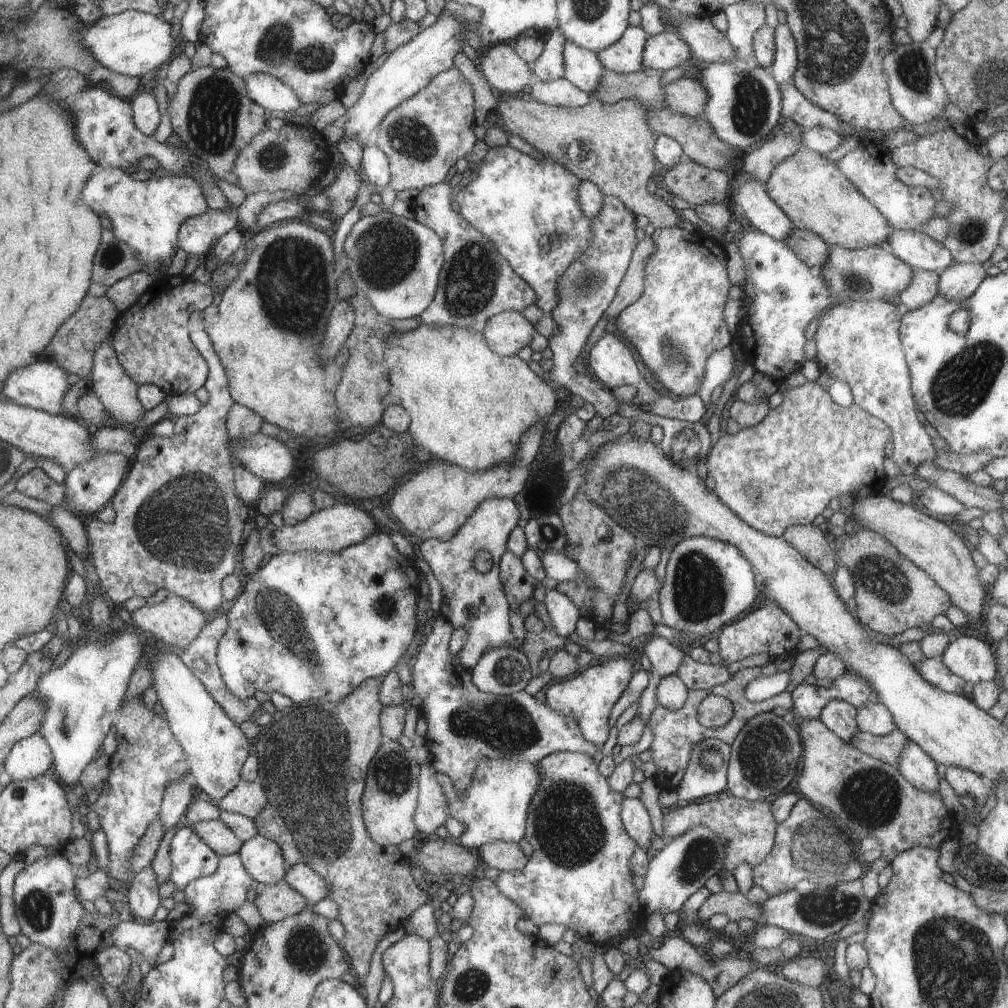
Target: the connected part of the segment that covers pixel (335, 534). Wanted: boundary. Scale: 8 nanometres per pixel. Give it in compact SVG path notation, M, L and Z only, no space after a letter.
M338 504L338 506L332 506L332 508L315 511L297 525L291 527L283 525L271 529L272 543L275 543L281 552L340 552L358 543L364 543L376 530L376 522L370 518L370 514L366 514L360 508L354 508L350 504Z

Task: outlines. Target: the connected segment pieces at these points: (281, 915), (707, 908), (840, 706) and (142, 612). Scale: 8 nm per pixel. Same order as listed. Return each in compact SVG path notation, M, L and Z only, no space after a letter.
M284 880L273 885L259 883L255 890L255 905L267 923L277 923L286 917L299 915L310 904L305 896Z
M723 889L721 892L711 893L697 910L696 918L702 923L708 921L714 914L726 914L730 921L737 923L742 918L750 918L757 922L762 909L762 904L749 901L742 892L727 892Z
M833 700L822 709L819 718L842 740L852 742L859 730L857 707L846 701Z
M170 594L154 606L144 605L142 608L136 609L136 612L132 611L132 622L146 635L154 634L158 640L166 642L178 656L181 656L193 644L193 641L209 624L206 611L199 609L192 601L174 594Z

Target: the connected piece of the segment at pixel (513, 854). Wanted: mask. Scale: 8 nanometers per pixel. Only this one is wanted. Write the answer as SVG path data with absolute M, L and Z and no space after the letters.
M492 841L483 844L476 850L483 868L497 868L500 871L516 872L522 870L529 859L515 842Z

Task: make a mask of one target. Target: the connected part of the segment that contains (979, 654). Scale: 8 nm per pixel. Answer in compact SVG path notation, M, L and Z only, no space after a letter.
M972 636L955 637L941 659L956 676L966 682L976 684L998 679L996 658L984 639Z

